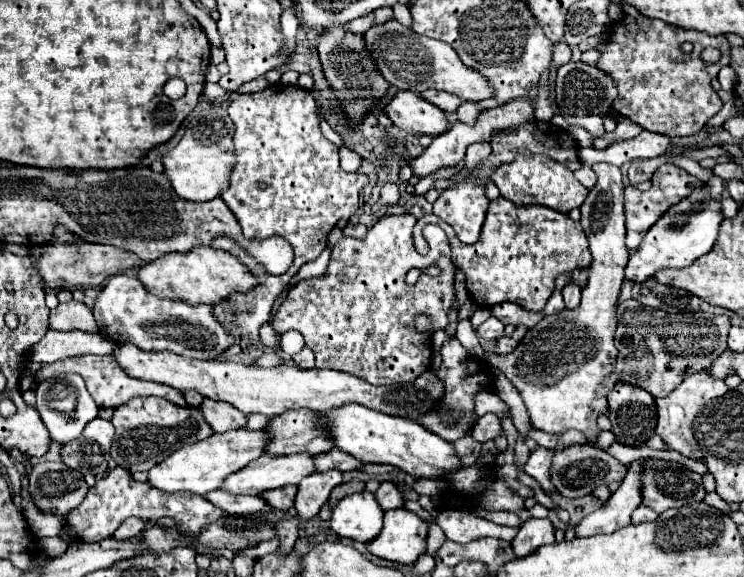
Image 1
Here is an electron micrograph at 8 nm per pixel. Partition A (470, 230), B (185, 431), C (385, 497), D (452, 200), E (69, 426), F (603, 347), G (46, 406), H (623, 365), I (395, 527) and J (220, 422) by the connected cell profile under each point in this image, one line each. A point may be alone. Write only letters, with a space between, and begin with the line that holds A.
A D
B
C
E G
F
H
I
J

